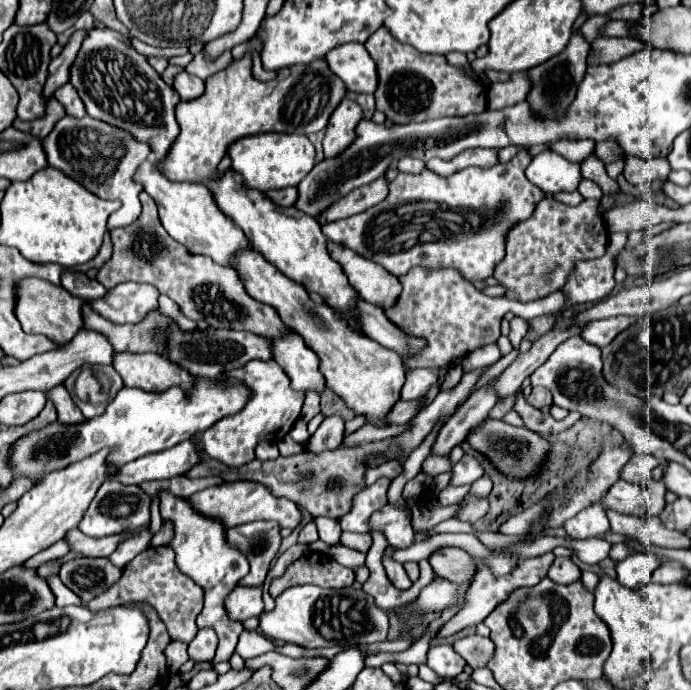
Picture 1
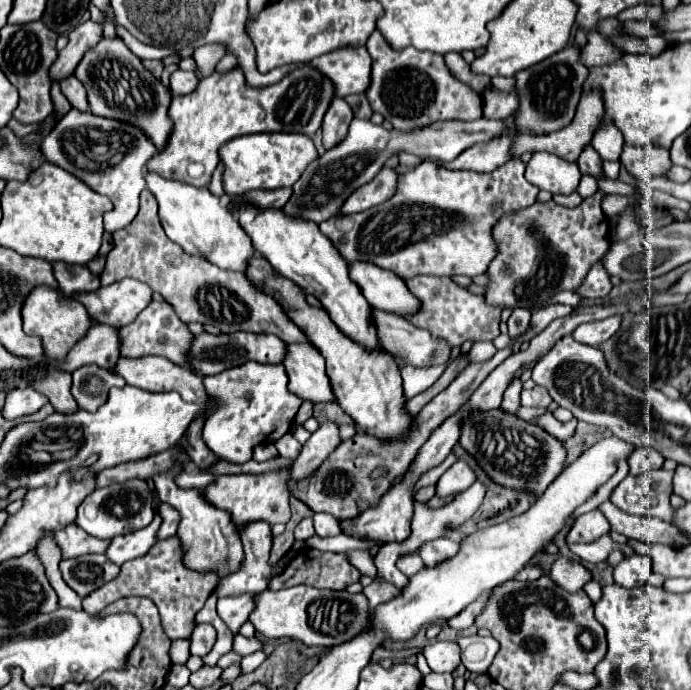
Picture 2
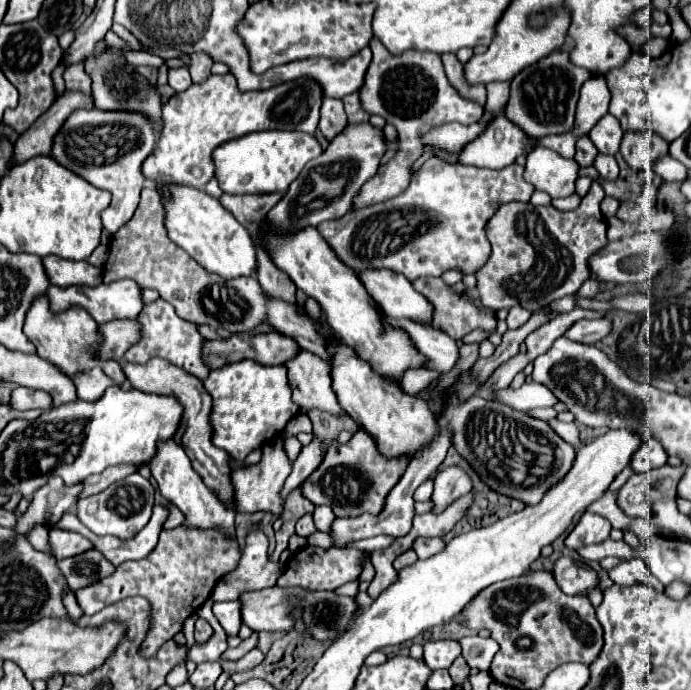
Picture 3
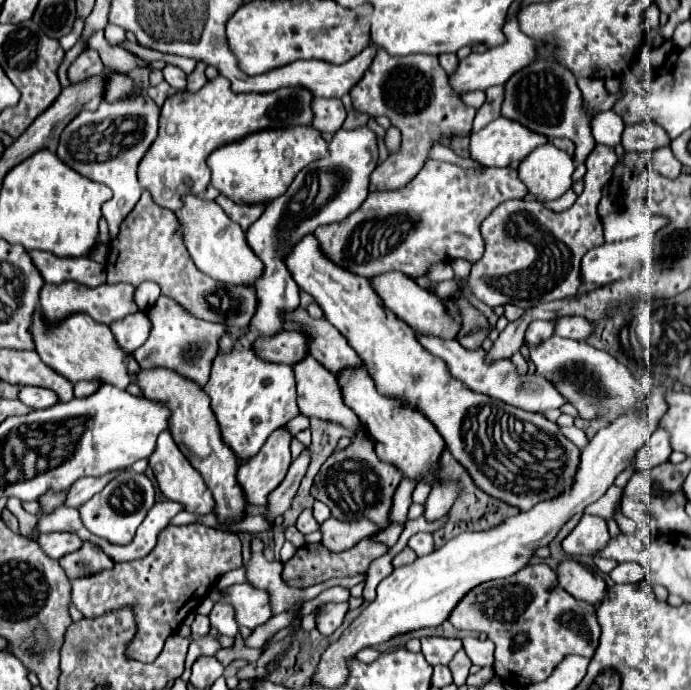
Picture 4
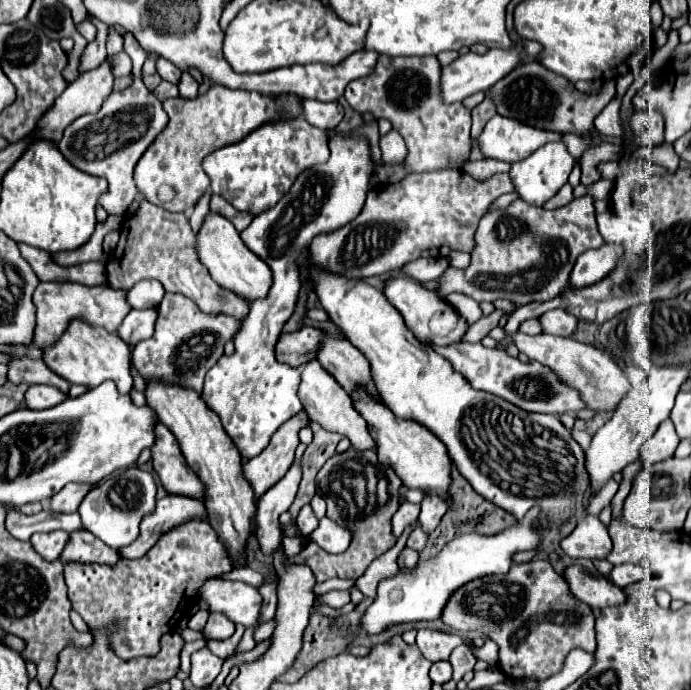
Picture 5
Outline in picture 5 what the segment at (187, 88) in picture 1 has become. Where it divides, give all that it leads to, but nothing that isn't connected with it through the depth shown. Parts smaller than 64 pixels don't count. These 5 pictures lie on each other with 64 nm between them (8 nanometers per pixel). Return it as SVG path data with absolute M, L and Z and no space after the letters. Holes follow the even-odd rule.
M164 58L158 60L158 74L162 76L162 80L168 80L172 84L178 84L180 82L180 76L182 76L180 68L176 68L172 62L168 62Z

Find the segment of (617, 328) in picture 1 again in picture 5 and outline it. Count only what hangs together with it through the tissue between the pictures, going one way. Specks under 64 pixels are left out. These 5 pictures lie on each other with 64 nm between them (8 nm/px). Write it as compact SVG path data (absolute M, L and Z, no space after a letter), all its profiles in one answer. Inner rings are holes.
M552 310L552 312L546 312L542 318L542 328L544 332L548 334L556 334L556 336L572 336L576 330L578 330L578 322L576 316L564 312L564 310Z

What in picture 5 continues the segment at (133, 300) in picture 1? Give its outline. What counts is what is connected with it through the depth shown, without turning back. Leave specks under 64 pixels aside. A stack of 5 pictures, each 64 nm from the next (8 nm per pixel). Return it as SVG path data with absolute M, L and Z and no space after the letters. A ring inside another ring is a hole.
M40 282L34 292L34 304L38 308L36 312L36 330L34 330L34 344L38 348L46 348L54 340L60 338L60 334L68 328L68 324L76 318L86 320L88 324L102 326L108 332L116 332L124 316L132 310L132 306L126 302L126 290L114 290L110 286L84 286L76 282Z

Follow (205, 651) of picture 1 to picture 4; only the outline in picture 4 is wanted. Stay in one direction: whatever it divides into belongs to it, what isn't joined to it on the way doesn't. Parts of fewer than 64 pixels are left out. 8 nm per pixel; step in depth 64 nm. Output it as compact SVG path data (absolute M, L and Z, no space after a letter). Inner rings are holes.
M196 616L194 624L192 624L192 634L198 634L198 636L206 636L210 632L210 624L208 624L208 616Z

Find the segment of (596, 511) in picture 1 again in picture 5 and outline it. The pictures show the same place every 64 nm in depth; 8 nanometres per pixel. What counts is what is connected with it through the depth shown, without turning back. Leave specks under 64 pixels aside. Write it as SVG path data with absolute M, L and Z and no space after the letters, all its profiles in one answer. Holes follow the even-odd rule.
M586 514L584 518L580 518L574 532L560 542L560 546L574 560L594 560L606 558L606 554L612 550L612 540L608 536L608 528L600 522L600 518Z

